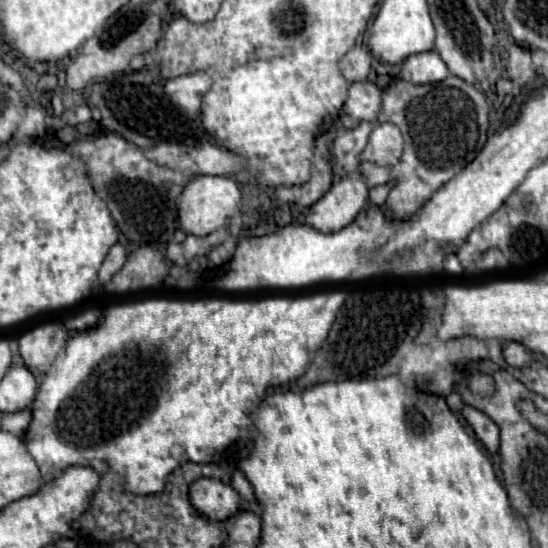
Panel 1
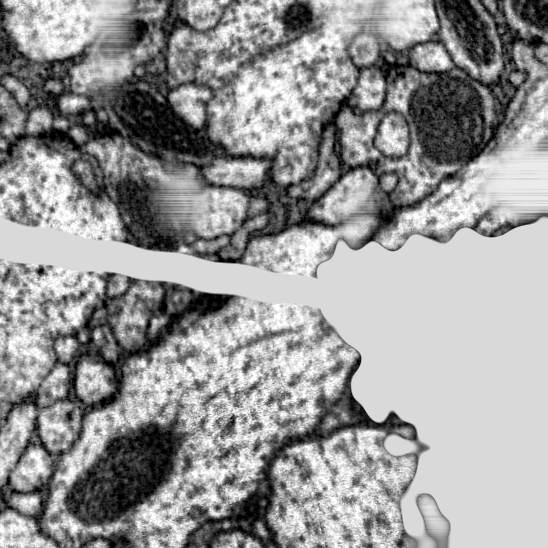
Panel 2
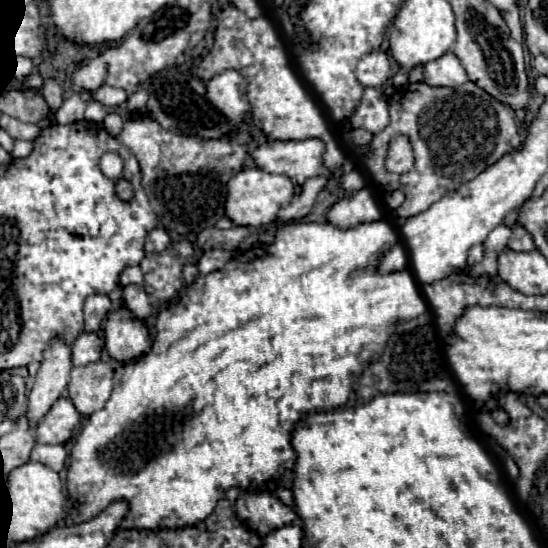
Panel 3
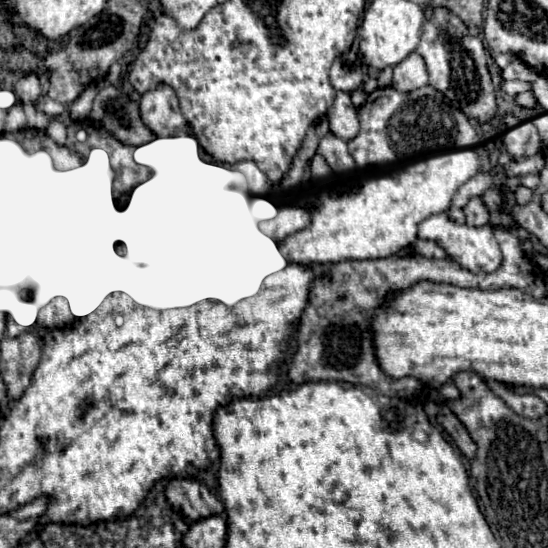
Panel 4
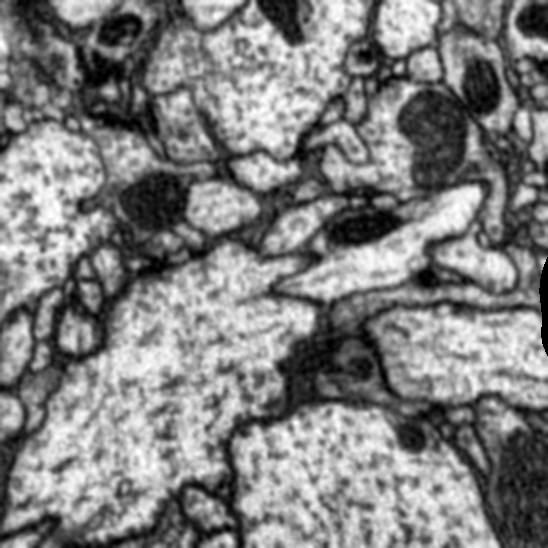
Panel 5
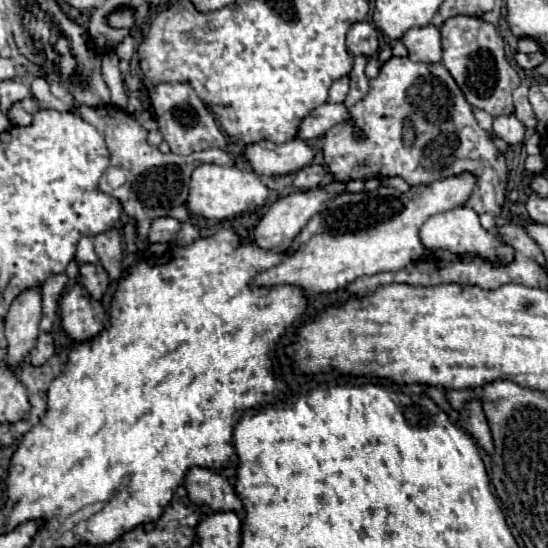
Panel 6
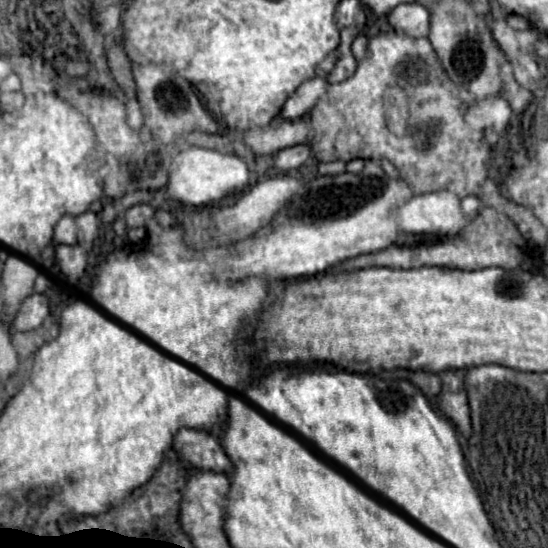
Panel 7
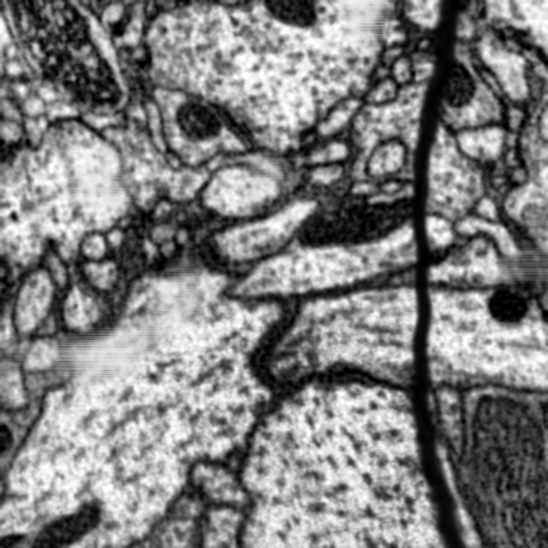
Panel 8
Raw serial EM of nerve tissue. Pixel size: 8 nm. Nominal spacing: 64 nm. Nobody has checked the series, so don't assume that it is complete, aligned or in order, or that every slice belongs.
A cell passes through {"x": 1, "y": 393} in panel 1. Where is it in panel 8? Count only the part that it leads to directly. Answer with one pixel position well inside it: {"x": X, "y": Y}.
{"x": 6, "y": 376}

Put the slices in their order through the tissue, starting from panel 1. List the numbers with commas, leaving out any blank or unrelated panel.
1, 2, 3, 4, 5, 6, 7, 8

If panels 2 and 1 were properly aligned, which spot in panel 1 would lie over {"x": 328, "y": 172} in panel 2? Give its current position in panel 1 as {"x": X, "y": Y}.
{"x": 319, "y": 182}

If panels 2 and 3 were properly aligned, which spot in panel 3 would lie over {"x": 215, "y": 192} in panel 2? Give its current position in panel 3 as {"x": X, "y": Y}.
{"x": 252, "y": 176}

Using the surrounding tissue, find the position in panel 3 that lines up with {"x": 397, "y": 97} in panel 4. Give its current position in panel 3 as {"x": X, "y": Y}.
{"x": 430, "y": 90}

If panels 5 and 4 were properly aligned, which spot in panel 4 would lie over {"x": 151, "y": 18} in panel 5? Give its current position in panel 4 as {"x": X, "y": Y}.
{"x": 134, "y": 16}

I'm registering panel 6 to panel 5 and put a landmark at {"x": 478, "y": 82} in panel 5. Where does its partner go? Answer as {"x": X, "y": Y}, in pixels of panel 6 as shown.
{"x": 478, "y": 63}

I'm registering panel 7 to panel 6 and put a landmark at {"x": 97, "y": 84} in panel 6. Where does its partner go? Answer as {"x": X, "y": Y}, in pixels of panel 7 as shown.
{"x": 81, "y": 61}

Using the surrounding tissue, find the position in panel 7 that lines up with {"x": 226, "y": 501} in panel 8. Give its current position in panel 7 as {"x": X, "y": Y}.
{"x": 207, "y": 464}

